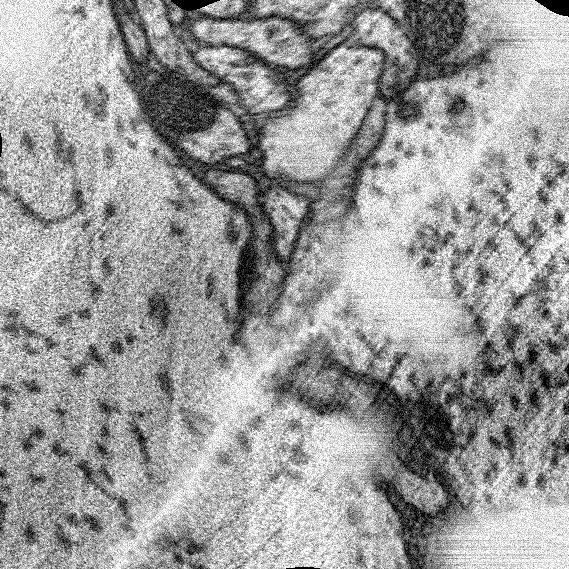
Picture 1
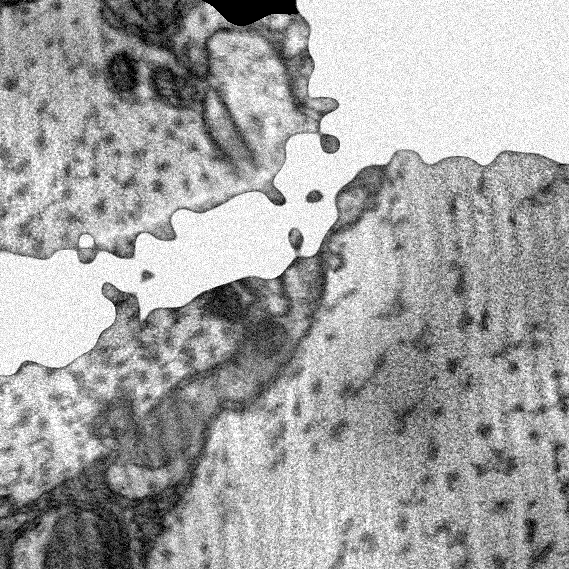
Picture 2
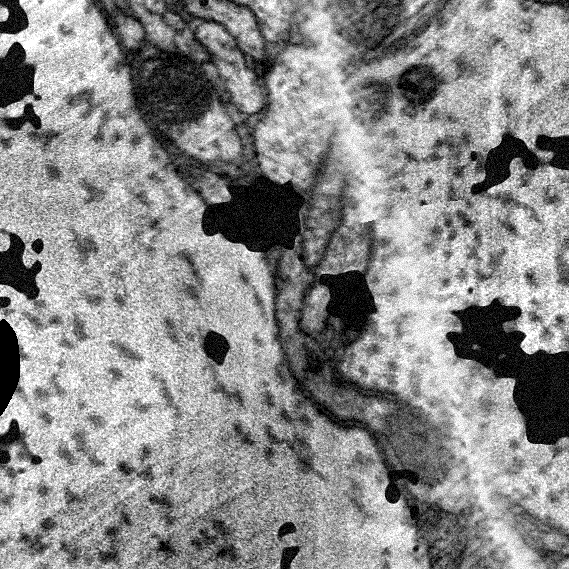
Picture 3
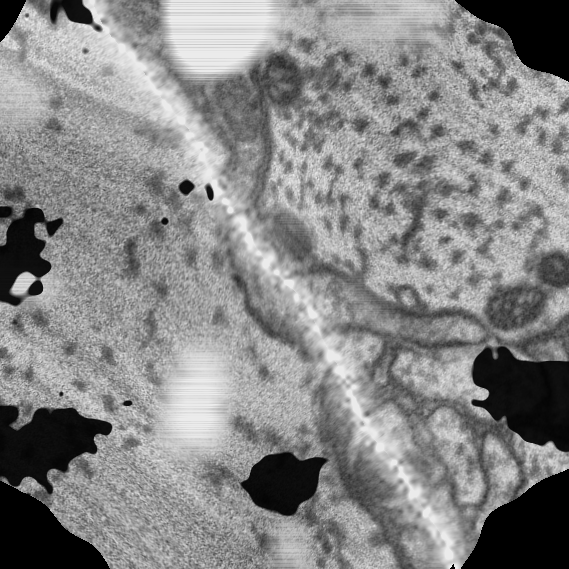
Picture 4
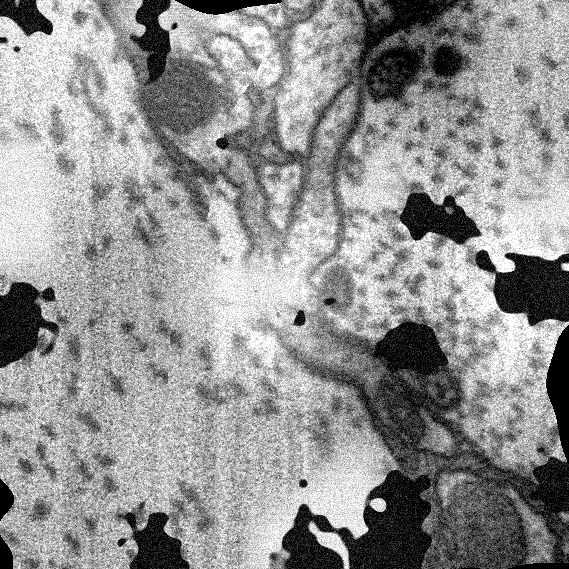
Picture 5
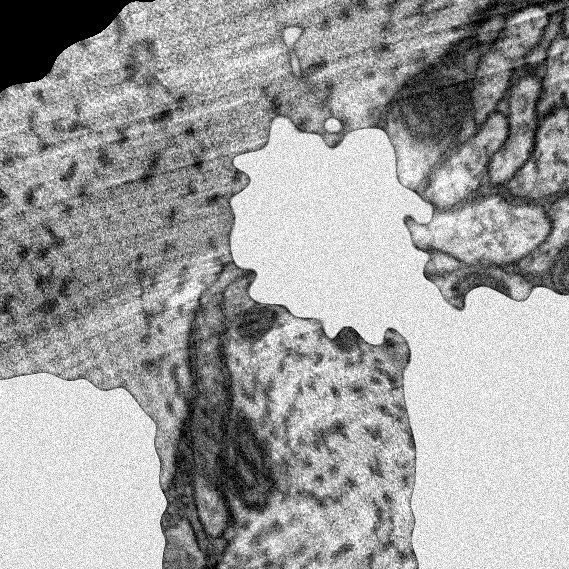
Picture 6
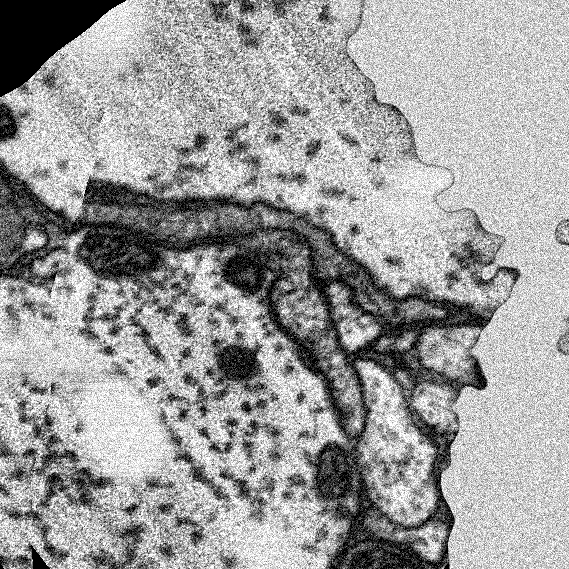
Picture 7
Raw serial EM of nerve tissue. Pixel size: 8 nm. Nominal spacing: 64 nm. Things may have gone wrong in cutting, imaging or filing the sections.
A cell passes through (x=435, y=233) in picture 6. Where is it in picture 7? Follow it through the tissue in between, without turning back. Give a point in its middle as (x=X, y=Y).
(x=394, y=456)

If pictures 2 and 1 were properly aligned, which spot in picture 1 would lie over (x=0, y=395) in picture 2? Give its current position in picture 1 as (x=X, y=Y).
(x=532, y=398)

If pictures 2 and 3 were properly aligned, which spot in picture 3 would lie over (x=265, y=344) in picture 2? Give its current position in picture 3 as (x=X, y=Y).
(x=317, y=367)

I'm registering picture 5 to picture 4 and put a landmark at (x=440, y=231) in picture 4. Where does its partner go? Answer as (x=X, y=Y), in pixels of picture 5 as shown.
(x=426, y=172)

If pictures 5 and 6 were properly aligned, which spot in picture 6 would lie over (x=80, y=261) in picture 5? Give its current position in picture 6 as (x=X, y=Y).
(x=242, y=93)

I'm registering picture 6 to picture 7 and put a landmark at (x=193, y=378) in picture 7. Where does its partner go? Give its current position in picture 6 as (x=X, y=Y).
(x=361, y=382)

